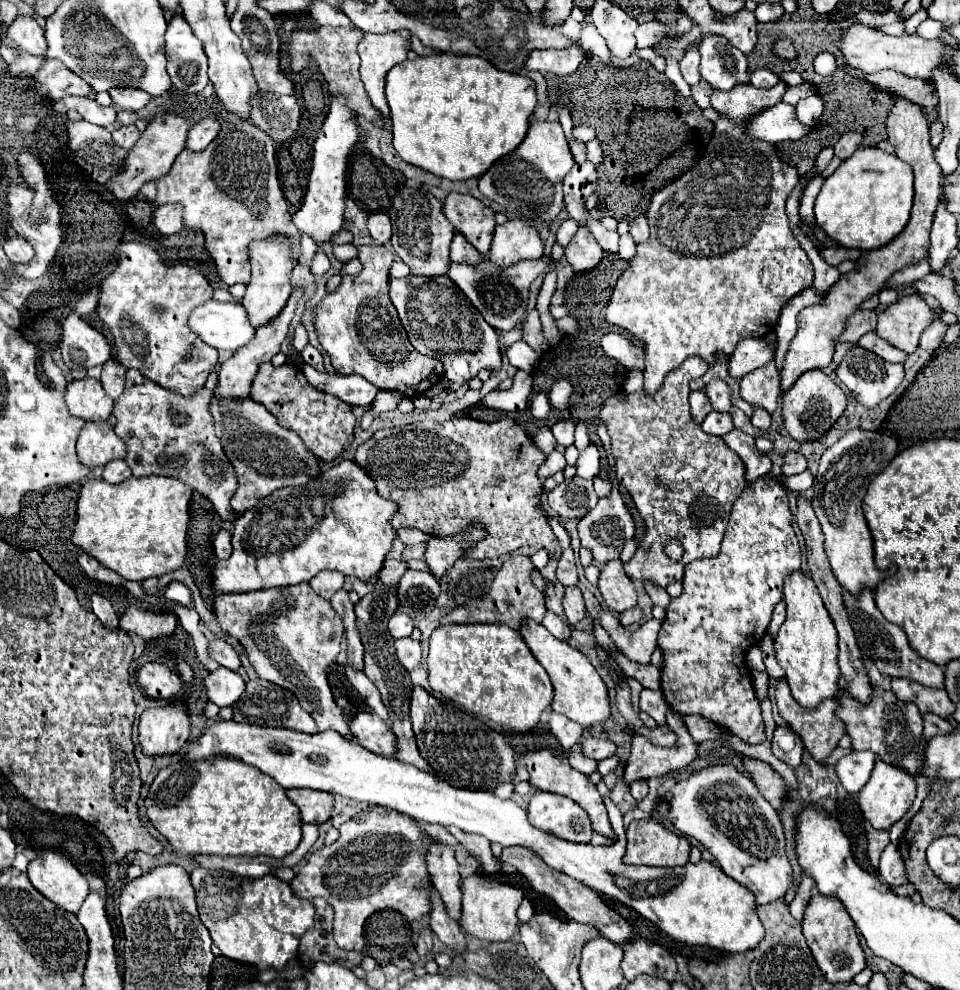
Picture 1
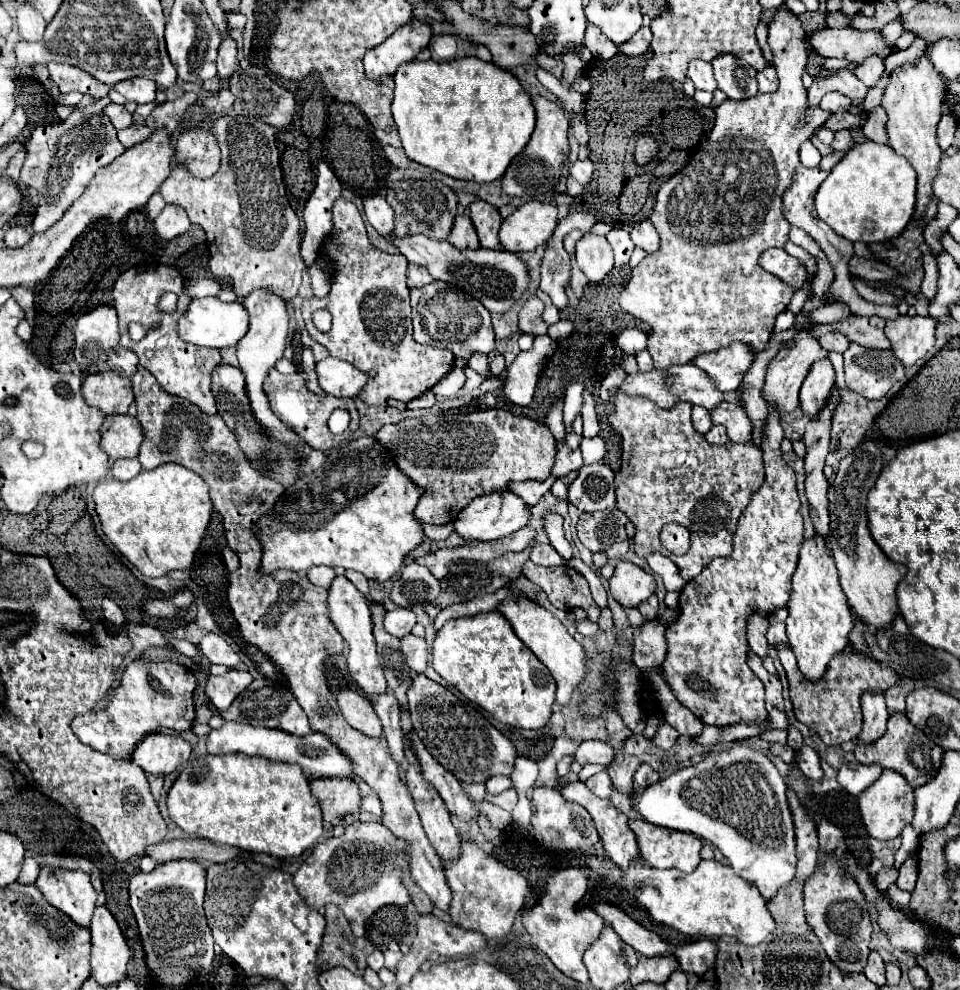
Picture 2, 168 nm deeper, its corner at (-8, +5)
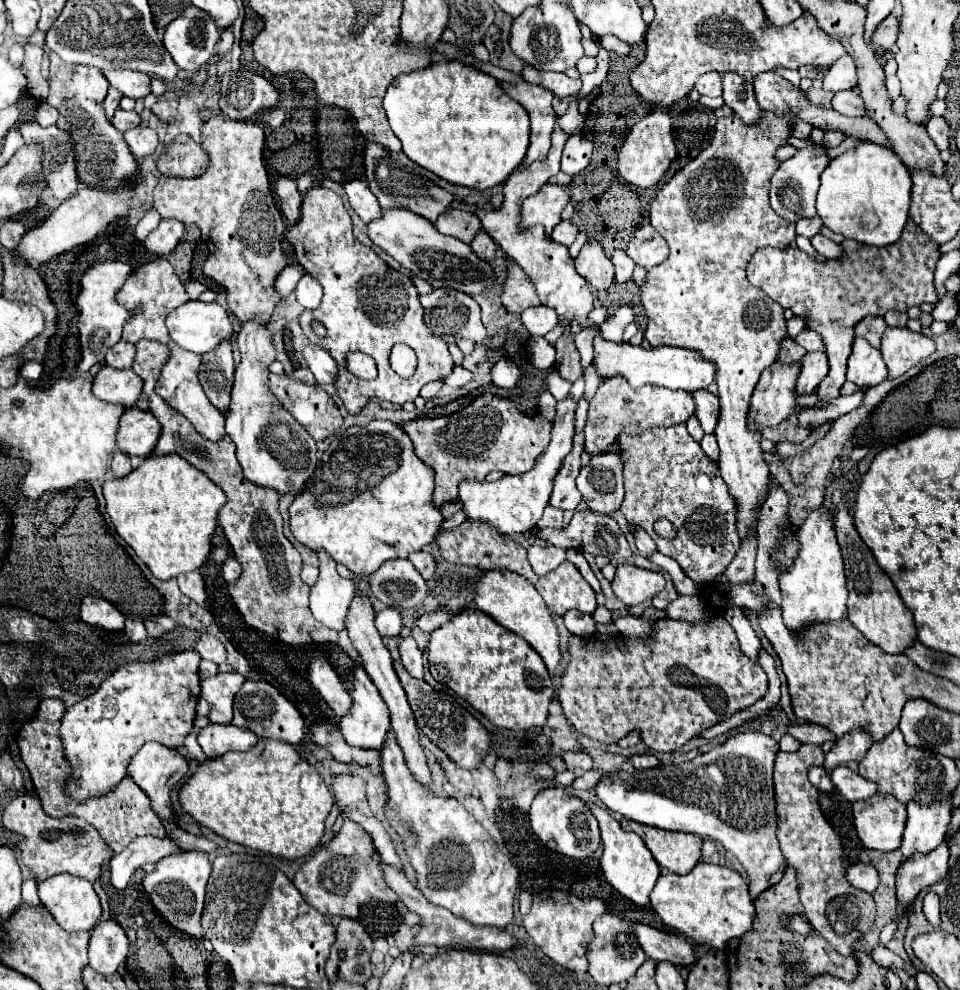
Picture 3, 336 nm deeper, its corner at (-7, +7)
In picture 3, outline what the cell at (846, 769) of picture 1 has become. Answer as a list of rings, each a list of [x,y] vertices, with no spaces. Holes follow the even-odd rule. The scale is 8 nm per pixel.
[[[845,765],[835,767],[833,773],[831,773],[831,779],[833,779],[835,787],[841,791],[841,795],[851,803],[855,803],[859,799],[867,799],[867,797],[877,793],[877,785],[873,781],[859,777],[857,771],[853,771]]]

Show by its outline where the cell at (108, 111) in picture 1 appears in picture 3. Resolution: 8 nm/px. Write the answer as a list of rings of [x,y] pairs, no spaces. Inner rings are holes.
[[[117,109],[115,111],[115,117],[111,121],[119,131],[127,131],[127,129],[133,129],[141,123],[139,115],[135,111],[125,111],[125,109]]]

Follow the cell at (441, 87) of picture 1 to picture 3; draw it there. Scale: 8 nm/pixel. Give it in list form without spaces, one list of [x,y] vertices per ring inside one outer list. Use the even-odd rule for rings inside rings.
[[[457,59],[431,63],[427,69],[395,77],[395,81],[387,87],[383,107],[391,129],[403,143],[403,153],[423,169],[429,169],[441,179],[455,185],[489,189],[503,183],[509,173],[513,173],[521,165],[529,147],[527,111],[515,99],[503,93],[499,79]]]

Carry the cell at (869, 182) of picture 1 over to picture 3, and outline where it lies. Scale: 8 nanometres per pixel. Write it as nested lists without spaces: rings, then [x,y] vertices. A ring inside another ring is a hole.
[[[863,141],[835,157],[821,175],[817,213],[831,231],[841,233],[847,239],[875,247],[899,241],[909,219],[909,205],[911,173],[889,147]]]

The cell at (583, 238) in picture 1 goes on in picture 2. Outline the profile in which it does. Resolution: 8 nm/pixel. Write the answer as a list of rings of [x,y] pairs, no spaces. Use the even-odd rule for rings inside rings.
[[[586,233],[576,243],[576,263],[590,283],[600,283],[614,267],[614,253],[606,237]]]

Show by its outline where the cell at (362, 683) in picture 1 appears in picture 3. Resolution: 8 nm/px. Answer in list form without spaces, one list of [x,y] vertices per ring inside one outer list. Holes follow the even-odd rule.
[[[393,731],[387,733],[381,757],[385,781],[389,785],[387,817],[403,837],[409,861],[417,871],[417,887],[421,893],[433,905],[445,907],[475,925],[507,927],[513,919],[513,899],[519,887],[517,867],[497,849],[491,835],[457,799],[437,797],[413,781]],[[407,829],[413,829],[415,835],[411,837]]]

